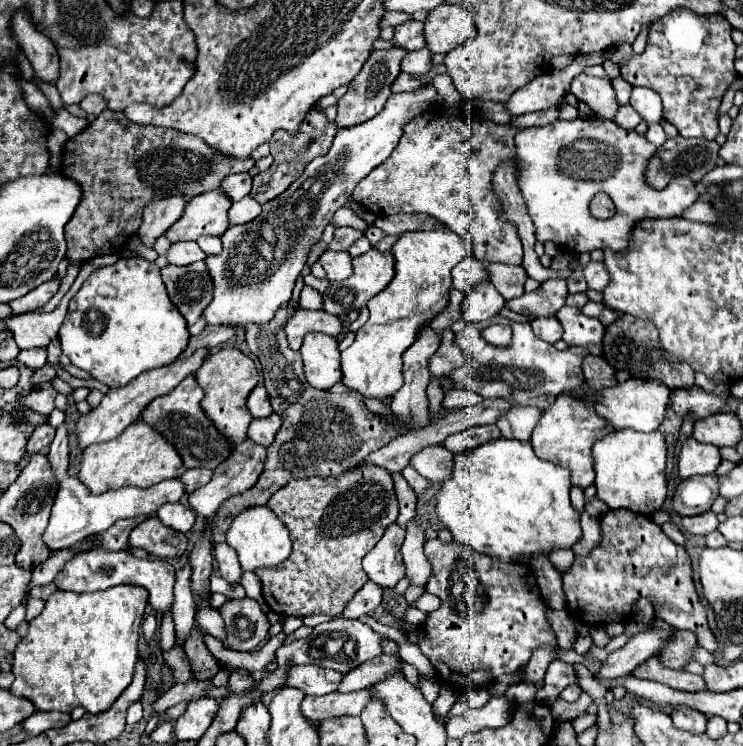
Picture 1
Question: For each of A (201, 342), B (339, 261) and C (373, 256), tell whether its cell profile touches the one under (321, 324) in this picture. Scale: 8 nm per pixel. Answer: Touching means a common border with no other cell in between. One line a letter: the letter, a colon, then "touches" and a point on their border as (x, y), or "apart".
A: apart
B: apart
C: touches (330, 313)

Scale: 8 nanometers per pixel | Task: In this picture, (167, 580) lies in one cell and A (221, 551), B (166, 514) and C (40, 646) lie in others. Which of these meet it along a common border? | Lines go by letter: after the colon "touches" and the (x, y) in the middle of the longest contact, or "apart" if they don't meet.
A: apart
B: apart
C: touches (108, 588)

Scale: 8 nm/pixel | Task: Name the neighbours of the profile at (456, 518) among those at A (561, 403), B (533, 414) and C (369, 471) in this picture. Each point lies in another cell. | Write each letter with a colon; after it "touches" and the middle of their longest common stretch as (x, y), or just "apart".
A: touches (551, 462)
B: touches (514, 439)
C: apart

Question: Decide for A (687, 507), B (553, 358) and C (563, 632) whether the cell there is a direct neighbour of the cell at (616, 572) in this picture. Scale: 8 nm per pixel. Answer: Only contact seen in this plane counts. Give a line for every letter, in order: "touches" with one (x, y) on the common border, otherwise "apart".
A: apart
B: apart
C: touches (569, 615)

